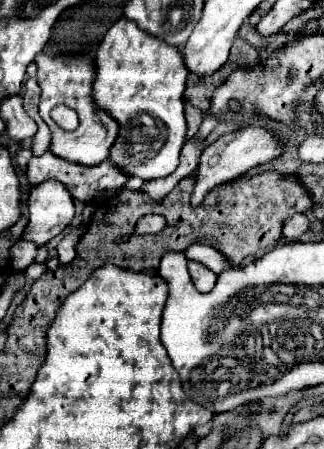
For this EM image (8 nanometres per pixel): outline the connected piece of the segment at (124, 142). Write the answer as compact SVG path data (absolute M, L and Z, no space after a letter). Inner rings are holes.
M127 18L117 20L109 32L105 34L103 42L99 44L97 52L95 52L95 80L93 80L93 90L91 90L91 98L95 98L95 106L103 112L107 112L117 124L119 124L119 136L115 138L115 144L111 146L109 158L107 160L115 160L115 164L119 164L119 168L125 168L127 176L139 176L143 180L151 180L151 178L163 178L169 176L171 172L175 172L177 162L179 162L179 152L185 144L185 116L183 116L183 92L185 92L185 82L187 82L187 68L183 64L183 56L181 52L171 46L165 44L163 40L139 30L139 26ZM141 114L149 114L151 118L155 118L155 136L145 136L141 134L139 126L131 126L131 120L141 118Z

